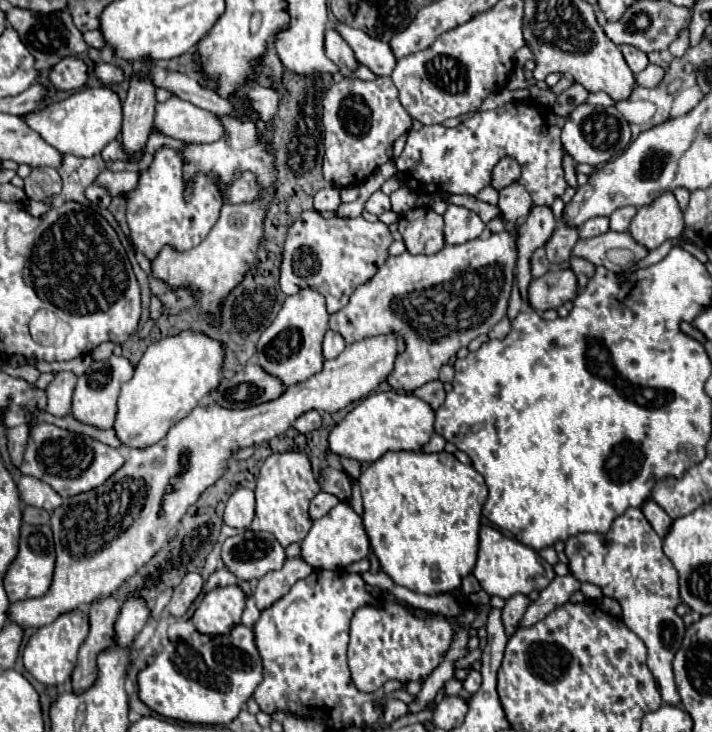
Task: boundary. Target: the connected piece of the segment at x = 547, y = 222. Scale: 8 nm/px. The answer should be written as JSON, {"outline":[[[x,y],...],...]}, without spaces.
{"outline":[[[532,206],[530,208],[530,216],[518,224],[516,232],[516,248],[518,248],[518,262],[516,262],[516,278],[518,278],[518,286],[520,286],[520,294],[526,302],[526,292],[528,286],[532,282],[532,274],[530,274],[530,256],[536,248],[544,246],[546,240],[552,236],[556,228],[556,218],[550,212],[550,208],[542,208],[542,206]]]}

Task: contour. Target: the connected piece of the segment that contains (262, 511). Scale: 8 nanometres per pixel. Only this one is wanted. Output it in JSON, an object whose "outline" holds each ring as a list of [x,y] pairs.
{"outline":[[[284,452],[268,456],[260,468],[256,484],[256,516],[250,528],[254,532],[270,532],[282,544],[282,548],[288,548],[294,542],[302,542],[312,526],[308,506],[318,492],[320,486],[310,468],[310,460],[304,454]]]}

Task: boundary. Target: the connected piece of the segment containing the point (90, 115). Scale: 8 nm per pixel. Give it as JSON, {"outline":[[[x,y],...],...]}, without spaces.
{"outline":[[[106,86],[84,88],[38,112],[24,114],[22,120],[62,154],[74,154],[74,156],[88,158],[88,156],[100,154],[104,146],[120,134],[122,104],[120,104],[120,98]]]}

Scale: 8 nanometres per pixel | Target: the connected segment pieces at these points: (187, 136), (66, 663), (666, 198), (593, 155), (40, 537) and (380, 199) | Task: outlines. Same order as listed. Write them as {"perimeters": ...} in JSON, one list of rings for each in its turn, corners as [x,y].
{"perimeters":[[[[170,96],[166,102],[156,104],[154,130],[182,142],[198,144],[210,144],[224,136],[224,126],[212,112],[176,96]]],[[[70,610],[62,616],[58,616],[52,624],[38,628],[32,638],[28,640],[22,660],[24,660],[24,668],[42,684],[48,686],[58,686],[58,684],[66,684],[70,680],[70,674],[76,666],[76,654],[78,648],[82,644],[82,640],[88,634],[88,616],[80,610]]],[[[664,192],[654,200],[654,204],[646,204],[638,208],[636,216],[630,222],[630,234],[636,242],[646,248],[658,248],[668,238],[680,236],[684,230],[682,210],[672,192]]],[[[582,102],[578,108],[574,108],[574,112],[568,116],[562,128],[562,144],[566,152],[574,158],[574,162],[584,162],[590,166],[600,166],[618,158],[626,150],[628,142],[630,142],[630,126],[614,106],[604,108]]],[[[22,524],[18,556],[14,558],[14,562],[10,564],[10,568],[4,576],[4,590],[8,594],[8,600],[18,602],[18,600],[26,600],[26,598],[44,596],[52,582],[54,562],[56,562],[56,554],[54,554],[54,540],[52,540],[50,526]]],[[[374,192],[370,198],[368,198],[368,202],[366,202],[366,210],[370,212],[370,214],[376,214],[376,216],[380,216],[382,212],[386,212],[386,210],[390,210],[390,198],[384,194],[384,192]]]]}

